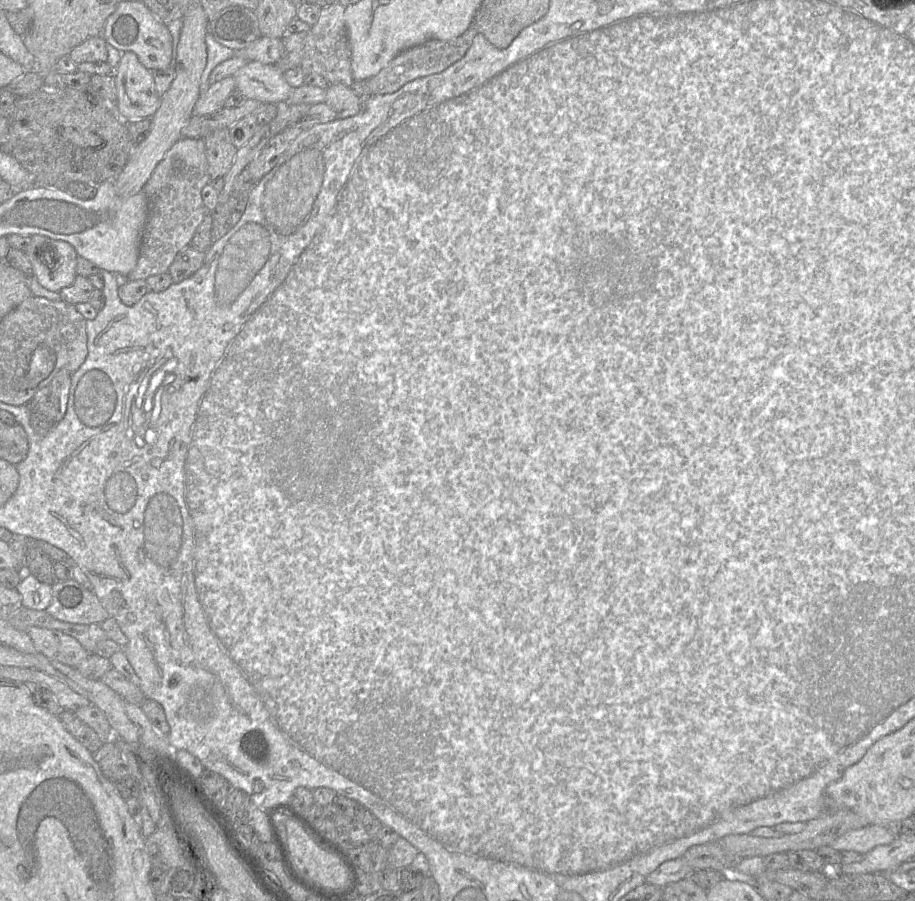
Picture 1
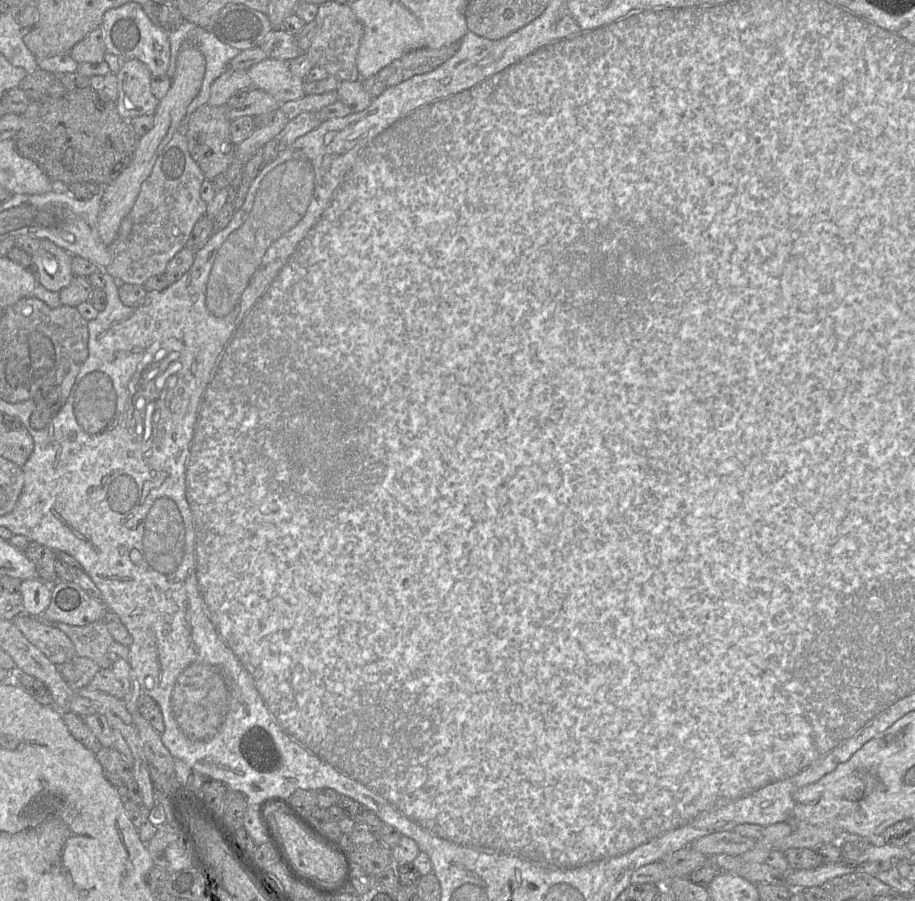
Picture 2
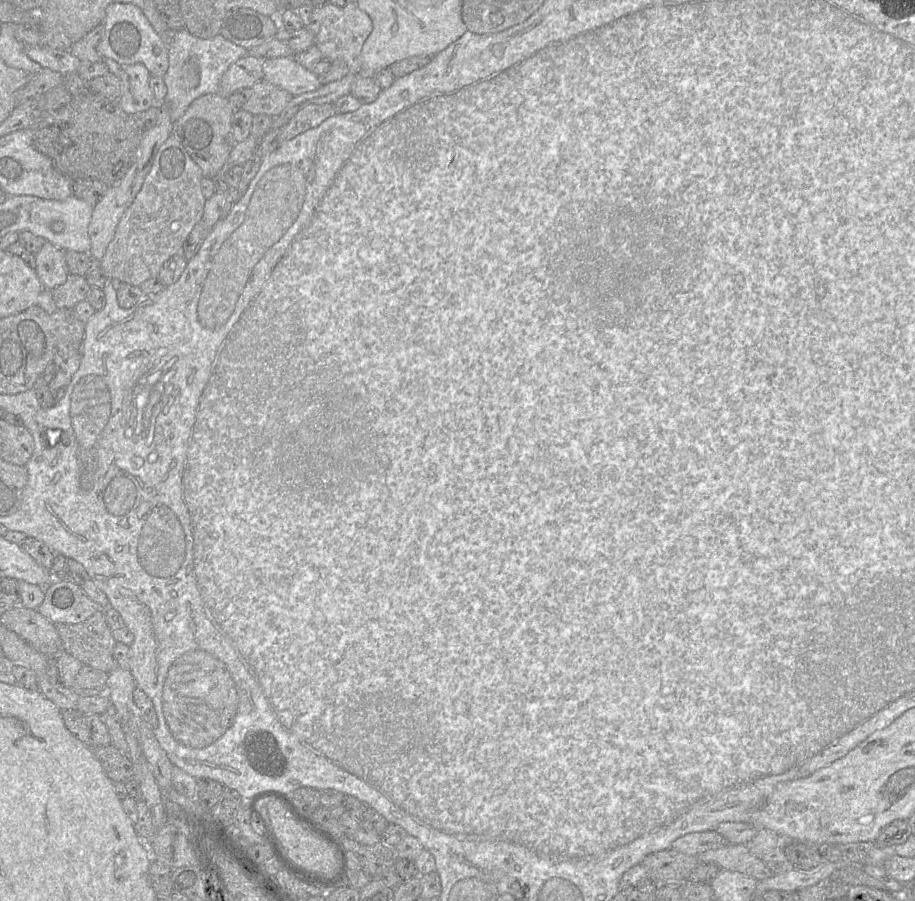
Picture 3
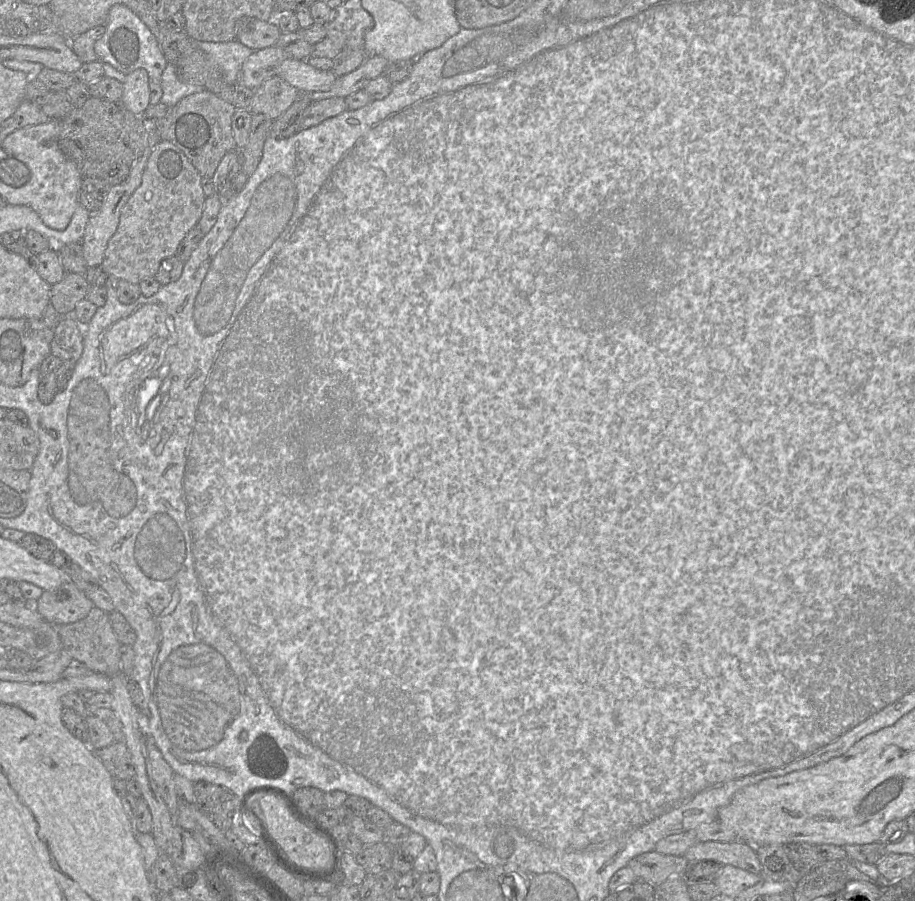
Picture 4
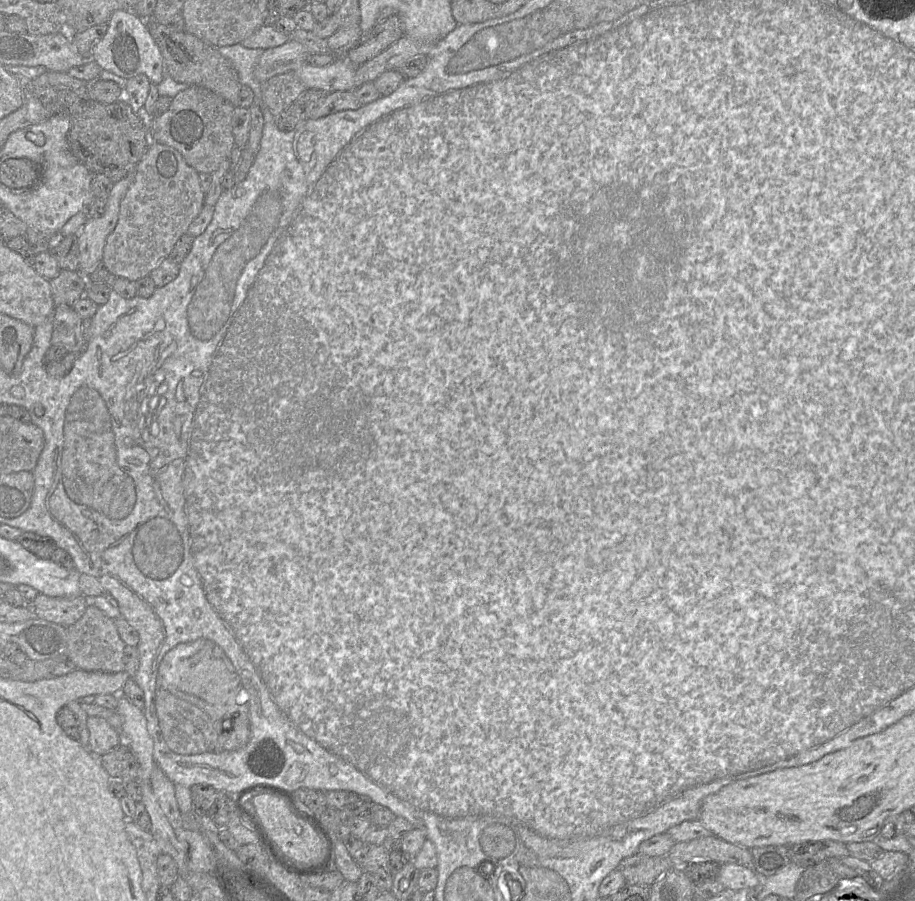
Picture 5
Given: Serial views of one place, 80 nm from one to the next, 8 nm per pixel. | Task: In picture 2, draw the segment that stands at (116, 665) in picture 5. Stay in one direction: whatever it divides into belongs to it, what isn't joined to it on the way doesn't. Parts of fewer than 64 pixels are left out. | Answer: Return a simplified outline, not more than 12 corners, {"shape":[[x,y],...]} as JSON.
{"shape":[[104,620],[86,626],[51,624],[77,656],[111,668],[114,639]]}

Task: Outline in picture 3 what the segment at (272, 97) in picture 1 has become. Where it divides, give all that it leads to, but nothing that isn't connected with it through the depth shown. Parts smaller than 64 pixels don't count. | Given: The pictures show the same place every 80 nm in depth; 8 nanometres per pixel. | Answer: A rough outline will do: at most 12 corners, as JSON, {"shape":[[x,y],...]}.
{"shape":[[294,57],[263,63],[263,79],[292,96],[321,87]]}

